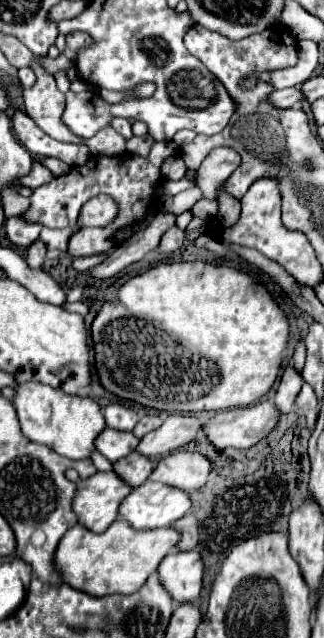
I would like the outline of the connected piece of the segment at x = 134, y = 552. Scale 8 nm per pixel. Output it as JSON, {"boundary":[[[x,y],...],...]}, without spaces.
{"boundary":[[[117,519],[105,533],[93,533],[83,525],[71,527],[67,535],[63,535],[57,553],[55,563],[59,571],[63,571],[63,581],[79,591],[87,591],[91,595],[131,595],[143,583],[147,577],[159,567],[163,557],[175,549],[181,535],[173,527],[167,529],[151,529],[151,531],[135,531],[133,527],[127,527],[123,519]]]}

